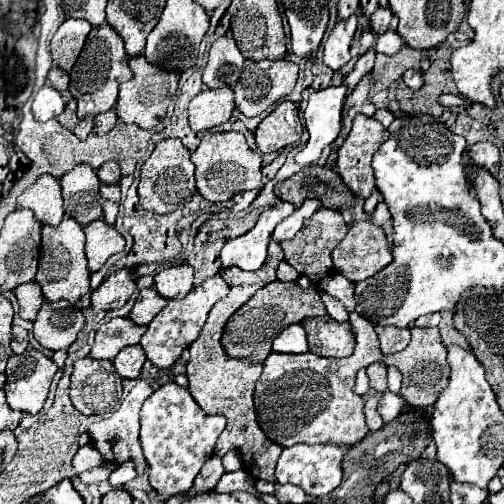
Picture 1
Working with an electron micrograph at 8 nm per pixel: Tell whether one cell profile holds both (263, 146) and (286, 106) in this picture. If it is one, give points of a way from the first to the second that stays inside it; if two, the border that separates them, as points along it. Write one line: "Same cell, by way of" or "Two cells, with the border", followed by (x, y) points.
Same cell, by way of (281, 113)

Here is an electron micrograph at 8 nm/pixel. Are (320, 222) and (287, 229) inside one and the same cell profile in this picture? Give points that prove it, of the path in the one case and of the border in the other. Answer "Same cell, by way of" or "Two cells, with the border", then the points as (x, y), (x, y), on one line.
Two cells, with the border (280, 243), (294, 238), (304, 225), (304, 222), (309, 220), (312, 214), (317, 212), (322, 206)

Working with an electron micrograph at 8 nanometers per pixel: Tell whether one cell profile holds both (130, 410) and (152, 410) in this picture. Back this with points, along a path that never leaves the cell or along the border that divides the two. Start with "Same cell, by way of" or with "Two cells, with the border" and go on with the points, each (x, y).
Two cells, with the border (147, 471), (148, 465), (143, 457), (140, 444), (139, 423), (142, 406), (146, 398), (149, 398), (154, 390)

